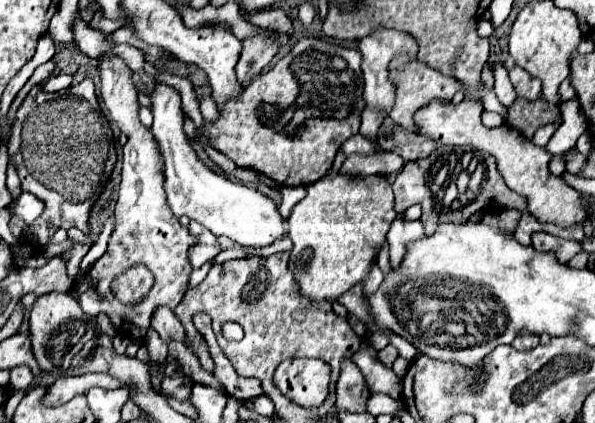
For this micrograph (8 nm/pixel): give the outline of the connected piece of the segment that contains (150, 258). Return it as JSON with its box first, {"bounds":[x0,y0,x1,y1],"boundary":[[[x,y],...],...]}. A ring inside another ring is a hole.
{"bounds":[70,35,198,341],"boundary":[[[106,35],[110,49],[102,55],[100,61],[100,97],[104,99],[112,119],[128,137],[124,145],[124,167],[122,167],[122,183],[120,183],[120,197],[116,203],[116,231],[108,243],[106,253],[92,265],[90,279],[92,287],[86,291],[78,291],[78,287],[70,289],[70,295],[82,305],[82,309],[90,315],[108,315],[116,331],[124,331],[130,339],[140,341],[146,337],[150,329],[150,317],[158,307],[172,309],[172,293],[182,293],[182,269],[192,269],[188,259],[188,249],[198,243],[196,237],[188,233],[188,227],[182,227],[180,221],[170,213],[166,203],[166,193],[162,187],[162,161],[158,159],[160,153],[154,143],[154,135],[146,129],[138,119],[138,91],[132,81],[130,67],[118,57],[112,55],[114,41]],[[136,263],[144,263],[156,277],[148,299],[138,307],[124,307],[116,297],[110,293],[110,281],[130,269]]]}

